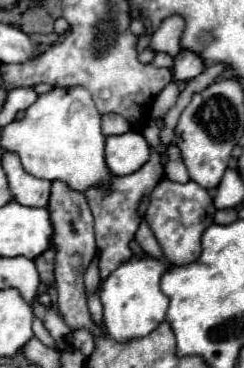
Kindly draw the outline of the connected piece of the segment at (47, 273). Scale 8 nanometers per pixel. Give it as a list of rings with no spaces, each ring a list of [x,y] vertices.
[[[53,248],[45,250],[41,256],[35,258],[35,266],[37,266],[39,276],[41,276],[41,282],[43,282],[45,286],[53,284],[53,258],[55,258]]]

